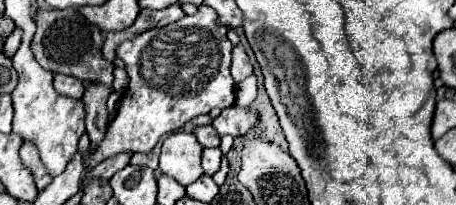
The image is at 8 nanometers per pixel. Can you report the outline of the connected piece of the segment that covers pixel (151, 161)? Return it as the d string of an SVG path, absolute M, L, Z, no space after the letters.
M168 134L162 136L156 146L149 153L134 152L132 154L132 163L130 159L130 164L149 167L153 170L157 169L159 164L161 147L163 141L166 139L167 136Z

